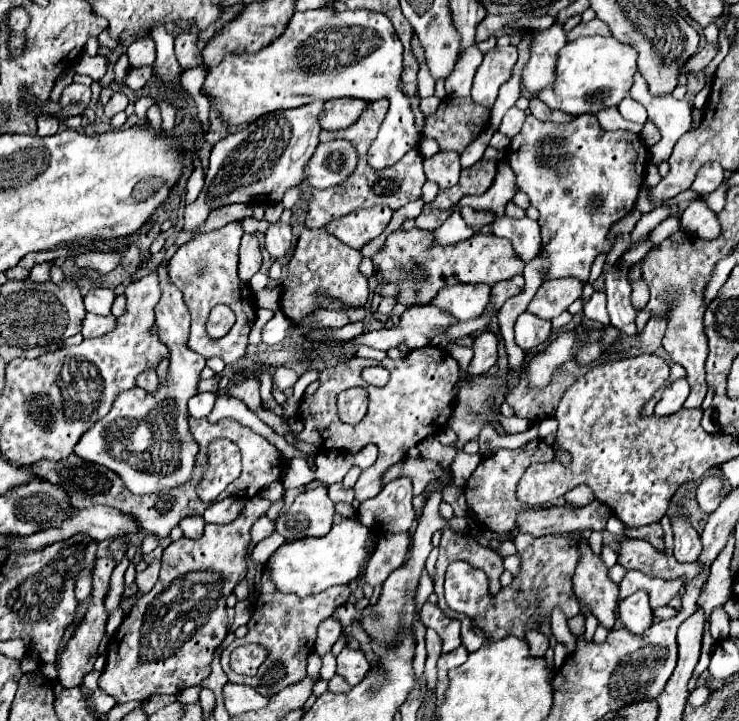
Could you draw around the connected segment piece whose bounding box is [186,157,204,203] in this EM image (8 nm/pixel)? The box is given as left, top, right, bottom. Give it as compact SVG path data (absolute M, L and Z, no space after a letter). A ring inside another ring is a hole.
M194 157L194 171L192 171L192 175L188 177L188 195L186 195L186 203L192 203L192 201L198 197L202 185L204 185L202 163L200 163L198 157Z

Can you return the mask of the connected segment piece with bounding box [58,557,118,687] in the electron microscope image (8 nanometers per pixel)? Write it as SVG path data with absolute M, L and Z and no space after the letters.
M104 557L104 559L98 559L96 561L96 571L94 571L94 583L92 583L92 595L90 595L90 601L88 601L88 611L80 624L77 626L72 639L68 639L68 643L64 645L62 649L62 655L58 655L58 681L64 685L64 687L76 687L82 683L84 675L90 673L94 669L94 663L96 663L96 653L98 653L98 645L106 633L106 623L108 619L108 611L104 607L104 599L108 595L108 589L110 589L110 575L114 571L118 563L112 559L112 557Z

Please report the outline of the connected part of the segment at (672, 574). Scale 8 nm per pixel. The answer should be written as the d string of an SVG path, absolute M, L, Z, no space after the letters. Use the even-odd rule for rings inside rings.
M636 539L620 541L618 563L624 569L638 569L650 577L662 577L662 579L682 577L684 585L688 583L688 579L692 579L692 575L696 575L696 563L682 565L674 559L674 555L660 553L646 541L636 541Z

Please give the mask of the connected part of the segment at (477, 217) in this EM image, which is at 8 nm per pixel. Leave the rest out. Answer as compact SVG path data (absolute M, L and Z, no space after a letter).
M471 207L462 208L462 216L468 226L479 232L483 226L490 225L494 221L494 213L490 210L476 211Z

